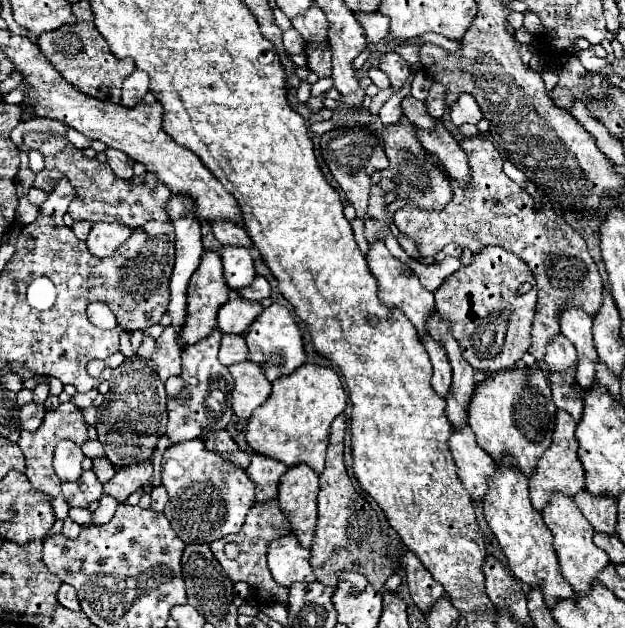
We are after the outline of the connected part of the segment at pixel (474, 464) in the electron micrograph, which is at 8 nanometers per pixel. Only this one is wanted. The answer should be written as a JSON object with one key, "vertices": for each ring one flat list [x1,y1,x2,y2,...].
{"vertices":[[453,429,449,449,457,461,457,475,473,501,481,501,487,493,487,479,495,475,495,461,475,441,475,433,467,429]]}

